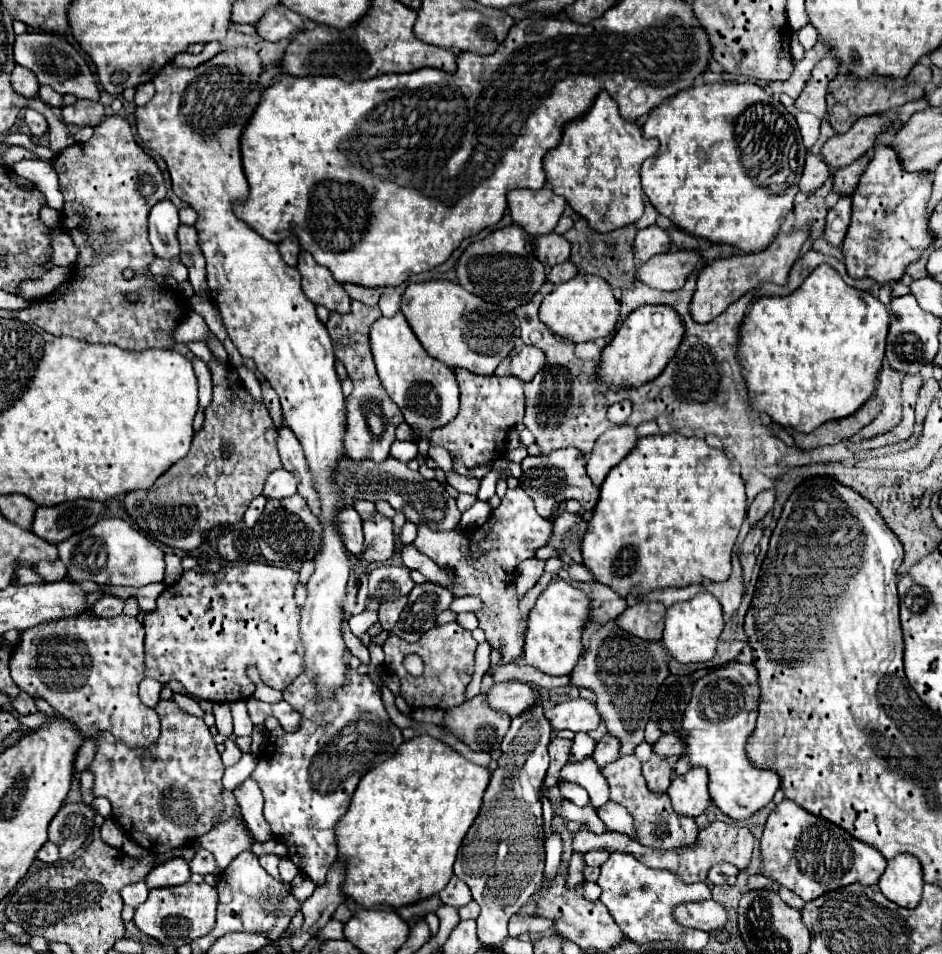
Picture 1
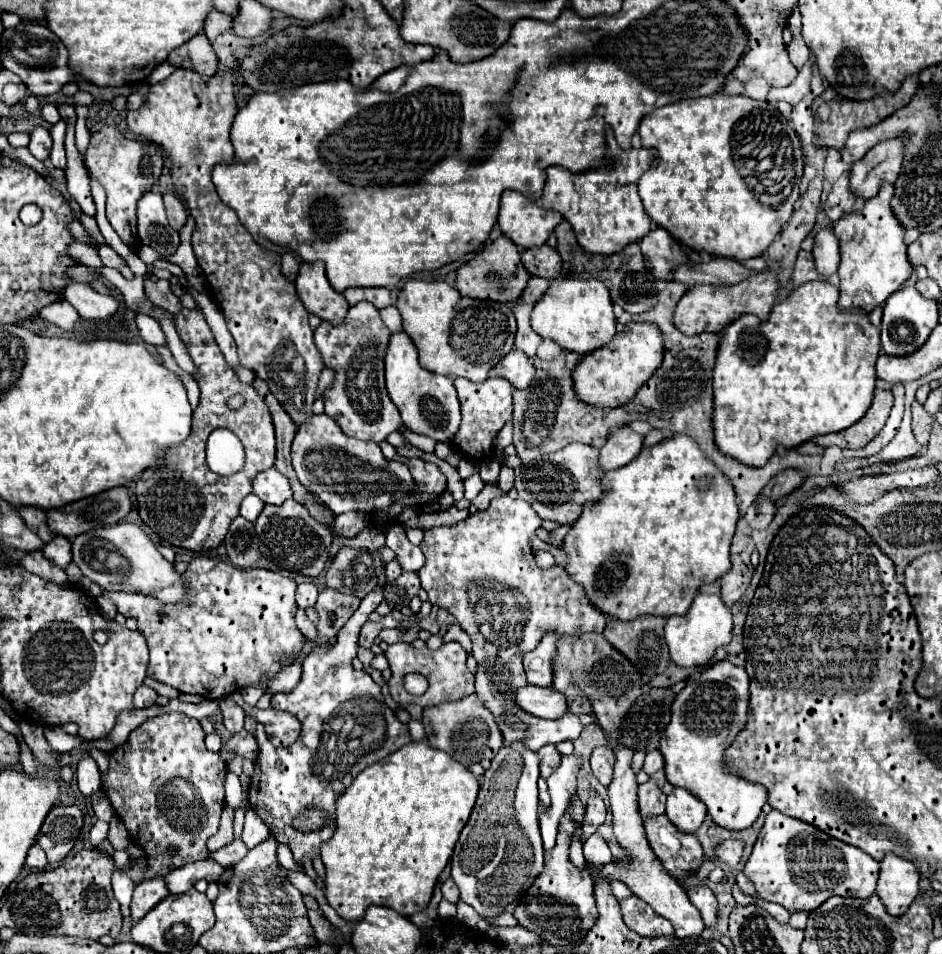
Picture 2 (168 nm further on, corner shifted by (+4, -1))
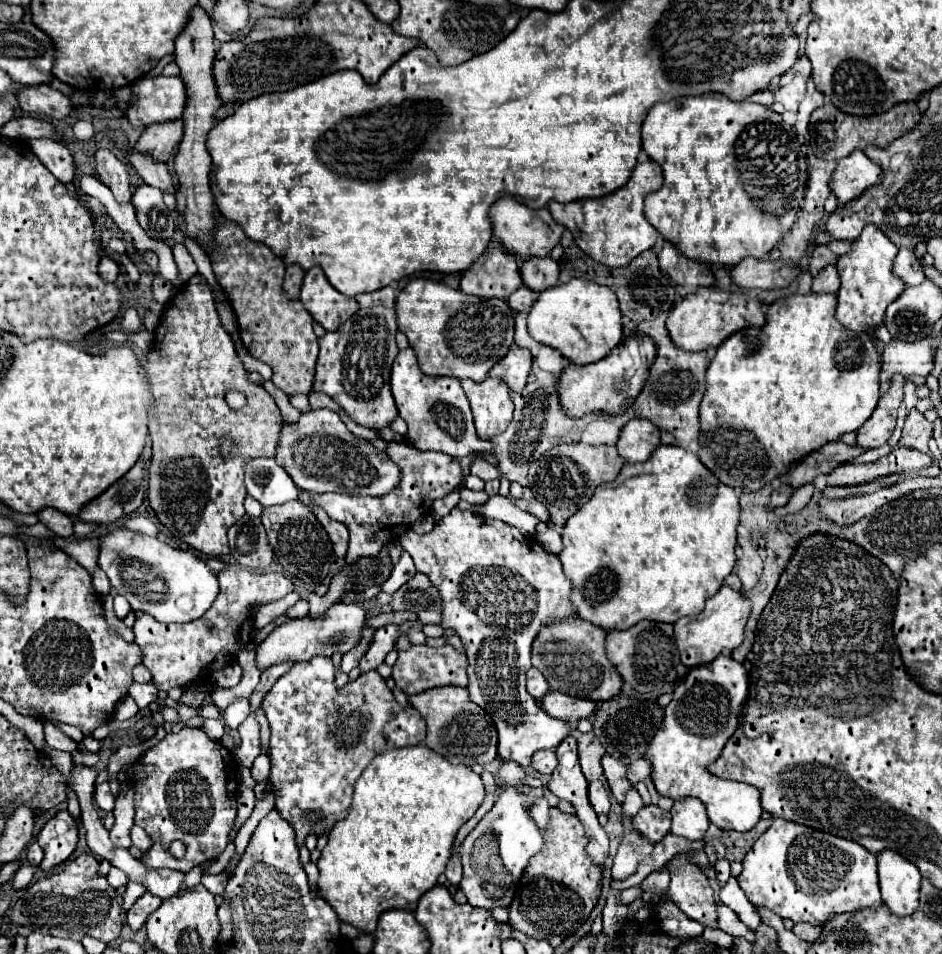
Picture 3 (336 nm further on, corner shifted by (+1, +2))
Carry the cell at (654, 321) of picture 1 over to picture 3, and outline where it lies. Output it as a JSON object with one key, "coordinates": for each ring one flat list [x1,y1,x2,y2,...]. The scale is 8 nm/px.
{"coordinates":[[631,335,619,347,615,347,607,357,589,365,567,365,559,379,559,399,563,409,571,417,583,417,595,411,609,415,621,415,647,381,647,371,655,361,655,343,647,335]]}

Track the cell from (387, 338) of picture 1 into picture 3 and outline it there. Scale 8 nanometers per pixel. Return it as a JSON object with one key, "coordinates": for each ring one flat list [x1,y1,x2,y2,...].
{"coordinates":[[405,347,399,351,391,371,391,391,399,409,399,417,405,419,409,431,407,441,421,451,441,451,451,457,465,457,469,453,493,453,493,445,475,435,469,401,455,377,427,377,417,363,415,351]]}

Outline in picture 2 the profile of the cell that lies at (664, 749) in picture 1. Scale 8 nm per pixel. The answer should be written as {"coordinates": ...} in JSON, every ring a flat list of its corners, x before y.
{"coordinates":[[652,750,646,754,646,760,644,760,644,772,650,776,654,772,658,772,660,768,664,768,664,758,658,750]]}

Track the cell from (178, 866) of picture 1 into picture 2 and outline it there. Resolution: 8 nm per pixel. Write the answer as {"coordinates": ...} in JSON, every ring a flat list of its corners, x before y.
{"coordinates":[[154,878,154,880,140,882,136,886,132,902,130,902,130,912,132,912,130,918,134,922,138,922,140,918,144,918,144,914,148,914,166,896,168,896,168,888,164,886,164,878]]}

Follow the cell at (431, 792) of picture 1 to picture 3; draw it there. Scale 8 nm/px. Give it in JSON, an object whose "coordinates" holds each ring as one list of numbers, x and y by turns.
{"coordinates":[[423,743,377,755,355,783,347,817,331,829,327,847,321,851,317,887,323,891,325,901,335,909,341,921,351,923,361,933,373,933,383,911,415,911,419,899,431,891,439,875,445,873,455,835,459,827,475,815,483,803,483,795,481,777,473,773,473,769,449,763]]}

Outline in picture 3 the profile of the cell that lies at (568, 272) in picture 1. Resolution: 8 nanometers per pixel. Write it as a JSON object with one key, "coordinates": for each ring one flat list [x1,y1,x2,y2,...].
{"coordinates":[[523,285,523,287,519,287,519,289,509,297,507,303,509,303,511,309,515,309,515,311,523,311,523,309,529,309,529,307,535,303,535,297,537,297,537,293]]}

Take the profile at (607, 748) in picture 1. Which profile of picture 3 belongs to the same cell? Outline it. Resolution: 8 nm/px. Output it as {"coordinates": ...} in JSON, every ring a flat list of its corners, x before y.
{"coordinates":[[603,755,601,765,603,765,603,771,605,771,605,777,607,777,613,797,621,803,627,789,631,787,629,779,627,779,627,765,623,765,619,759,615,759,611,755]]}

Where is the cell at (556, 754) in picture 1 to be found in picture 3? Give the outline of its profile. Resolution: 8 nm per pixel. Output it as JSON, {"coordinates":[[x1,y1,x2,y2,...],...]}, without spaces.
{"coordinates":[[541,749,533,755,533,761,531,761,531,767,541,773,541,775,551,775,557,767,557,755,555,755,555,749]]}

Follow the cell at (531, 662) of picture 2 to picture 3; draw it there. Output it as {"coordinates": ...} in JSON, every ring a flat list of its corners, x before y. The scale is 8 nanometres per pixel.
{"coordinates":[[531,667,531,669,527,671,527,691,529,691,537,701,549,691,547,679,543,679,543,673,539,673,535,667]]}

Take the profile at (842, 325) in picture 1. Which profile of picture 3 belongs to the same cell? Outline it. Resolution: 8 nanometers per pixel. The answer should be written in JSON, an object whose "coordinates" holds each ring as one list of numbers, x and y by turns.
{"coordinates":[[807,293,807,295,791,295,791,297,783,297,777,299,775,303,771,303,769,311,767,311,767,323,765,327,747,327,741,329,737,333,733,333,731,337,727,337,723,341,723,345,719,345,715,359,709,363,707,369,707,391,703,395,701,401,701,437,699,437,699,459,703,461,703,465,707,465,725,485,731,487,747,487,747,489,759,489,767,483,771,483,777,475,787,473,791,463,797,463,803,455,823,447,829,441,835,441,839,435,843,433,851,433,857,431,875,411,877,401,879,401,879,359,881,359,881,351,877,347,877,341,873,337,869,337,869,333,855,333,845,329,837,319,835,319,835,301,837,297,833,293]]}

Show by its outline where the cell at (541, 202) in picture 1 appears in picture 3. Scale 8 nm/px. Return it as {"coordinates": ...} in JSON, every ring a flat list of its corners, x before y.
{"coordinates":[[503,195,501,199,497,199,491,207,491,223,493,223,493,233,495,237,519,259,527,259,527,257,545,257,551,253,551,249,559,243,561,233,565,231,563,225,555,223,551,213,547,209,529,209,527,205,519,203,515,197,511,195]]}

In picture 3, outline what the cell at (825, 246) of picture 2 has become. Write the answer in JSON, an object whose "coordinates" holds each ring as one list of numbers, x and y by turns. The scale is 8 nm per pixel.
{"coordinates":[[827,265,813,279,813,291,817,291,817,293,837,293,839,283,841,281,839,281,839,273,837,273,837,265]]}

